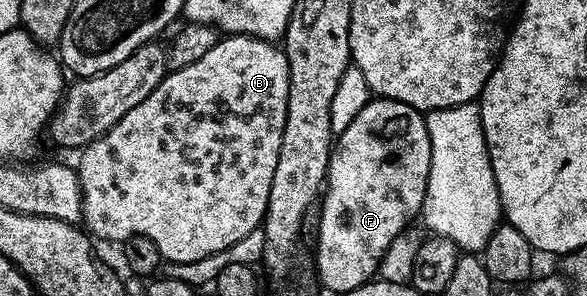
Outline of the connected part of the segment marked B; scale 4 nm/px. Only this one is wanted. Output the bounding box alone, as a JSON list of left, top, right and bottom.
[79,34,288,262]

